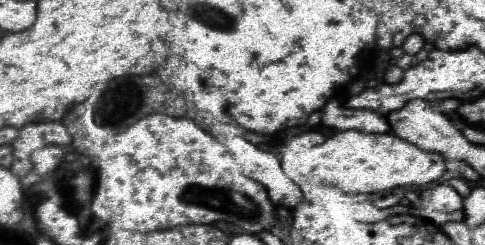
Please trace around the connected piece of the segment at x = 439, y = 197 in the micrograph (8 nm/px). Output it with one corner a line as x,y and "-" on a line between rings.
437,184
431,190
431,204
443,212
455,212
463,208
463,198
449,184

